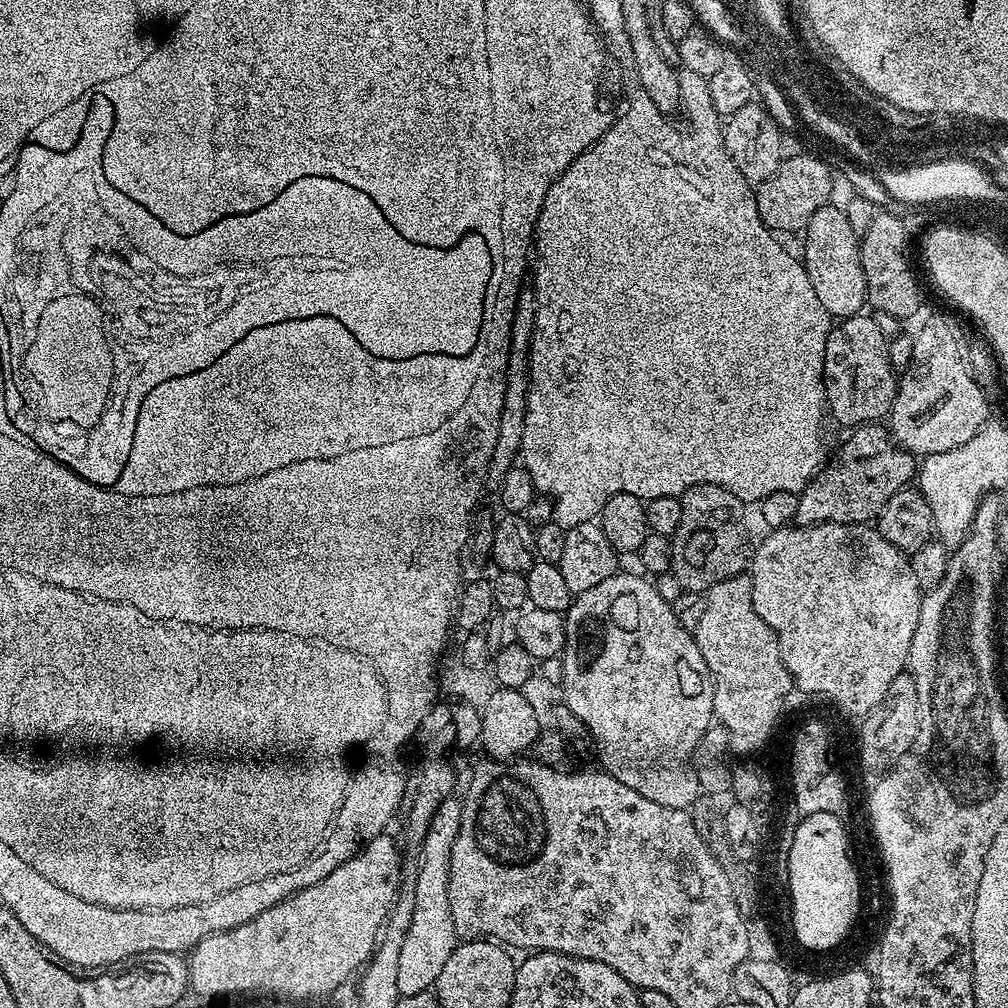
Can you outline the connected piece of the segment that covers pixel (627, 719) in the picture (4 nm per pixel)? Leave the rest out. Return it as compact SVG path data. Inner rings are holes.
M617 571L616 575L606 578L599 586L579 593L573 599L572 605L568 607L564 616L564 629L566 630L566 642L562 653L562 682L559 687L564 691L563 704L588 727L588 734L592 737L595 755L600 755L599 767L608 772L618 782L630 786L630 790L638 790L638 794L650 798L650 802L659 802L661 806L671 808L691 809L695 800L702 795L698 774L694 770L694 750L698 746L698 738L706 734L706 730L714 723L712 715L712 703L714 702L714 684L712 675L702 658L702 654L696 645L695 635L682 627L678 618L674 618L672 605L658 594L655 583L643 575L635 576L632 572Z

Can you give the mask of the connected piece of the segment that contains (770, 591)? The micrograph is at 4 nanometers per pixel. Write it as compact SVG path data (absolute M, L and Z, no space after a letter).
M871 523L787 526L767 535L750 556L754 610L776 632L793 685L812 696L833 700L852 718L863 718L886 698L890 682L908 663L922 599L911 559L886 542Z

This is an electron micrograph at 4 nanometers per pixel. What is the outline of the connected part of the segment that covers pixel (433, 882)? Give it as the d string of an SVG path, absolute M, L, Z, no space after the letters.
M455 795L447 796L442 806L434 810L434 818L428 827L426 838L418 849L418 867L414 886L414 918L410 918L410 930L406 930L406 938L402 938L402 950L398 953L398 990L401 996L429 991L435 985L442 965L450 959L450 954L456 949L458 937L454 930L454 922L450 918L448 875L450 874L450 850L454 846L454 838L458 836L458 826L461 822L461 801Z

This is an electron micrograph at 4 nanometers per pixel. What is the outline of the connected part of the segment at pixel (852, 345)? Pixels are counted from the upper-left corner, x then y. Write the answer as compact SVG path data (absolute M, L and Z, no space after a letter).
M871 315L845 316L833 323L824 355L824 399L831 419L833 416L848 430L859 424L883 421L891 413L897 387L898 376L892 371L888 340Z

